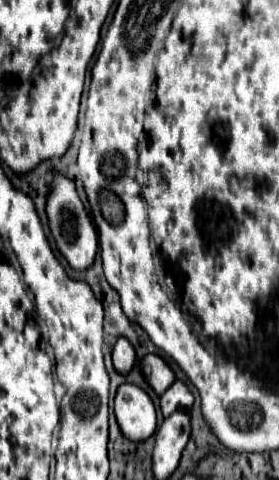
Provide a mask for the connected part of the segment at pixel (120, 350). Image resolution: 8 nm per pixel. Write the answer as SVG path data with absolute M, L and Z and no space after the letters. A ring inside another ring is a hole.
M121 337L117 339L115 347L113 347L113 367L119 375L127 375L135 365L135 349L133 345Z

